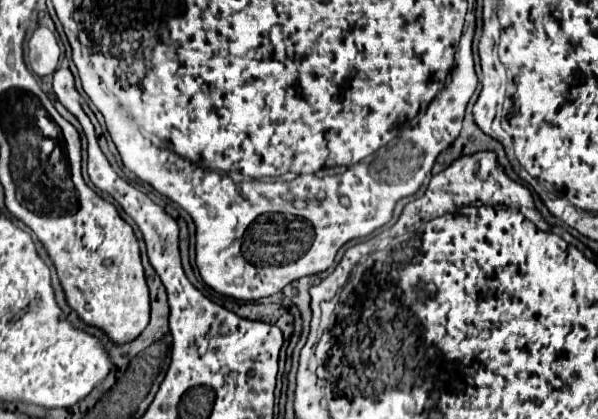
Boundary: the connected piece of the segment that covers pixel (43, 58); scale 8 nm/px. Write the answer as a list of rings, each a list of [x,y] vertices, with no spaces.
[[[37,28],[29,40],[29,62],[37,76],[49,76],[59,66],[59,44],[49,28]]]

